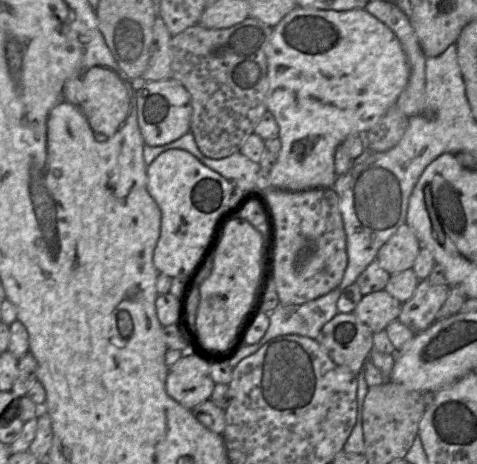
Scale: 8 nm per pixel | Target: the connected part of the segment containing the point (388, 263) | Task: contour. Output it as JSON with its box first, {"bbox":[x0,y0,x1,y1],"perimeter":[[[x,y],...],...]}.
{"bbox":[376,222,422,275],"perimeter":[[[405,222],[379,249],[376,261],[390,275],[412,269],[422,246]]]}

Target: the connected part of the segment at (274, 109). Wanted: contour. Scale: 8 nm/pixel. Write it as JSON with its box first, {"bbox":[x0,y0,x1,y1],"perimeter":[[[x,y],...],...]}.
{"bbox":[267,7,410,191],"perimeter":[[[296,7],[288,13],[275,27],[269,45],[267,46],[269,90],[267,93],[267,108],[279,126],[281,150],[276,157],[274,166],[269,170],[271,187],[289,191],[303,191],[315,188],[333,188],[337,178],[334,168],[334,154],[336,148],[352,135],[364,135],[374,127],[384,114],[396,104],[400,94],[408,84],[410,68],[402,46],[384,23],[370,15],[364,9],[348,11],[319,10],[315,8]]]}

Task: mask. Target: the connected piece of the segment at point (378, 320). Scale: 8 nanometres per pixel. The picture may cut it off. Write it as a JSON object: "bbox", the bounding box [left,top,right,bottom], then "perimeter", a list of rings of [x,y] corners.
{"bbox":[354,290,402,332],"perimeter":[[[385,290],[363,295],[354,314],[365,323],[372,332],[385,330],[387,325],[397,320],[402,303]]]}

